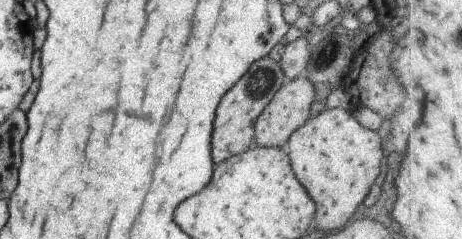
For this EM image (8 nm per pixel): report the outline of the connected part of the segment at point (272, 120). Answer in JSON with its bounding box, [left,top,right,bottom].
[253,73,314,147]

